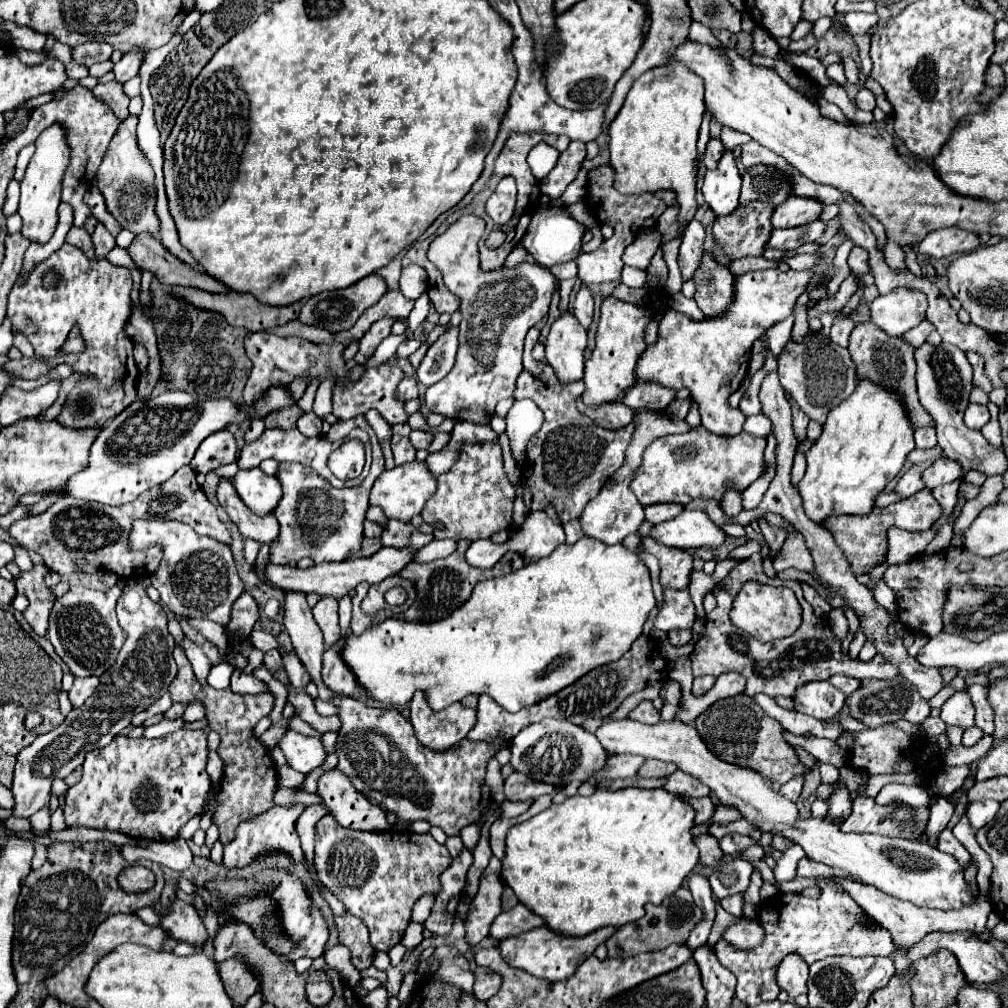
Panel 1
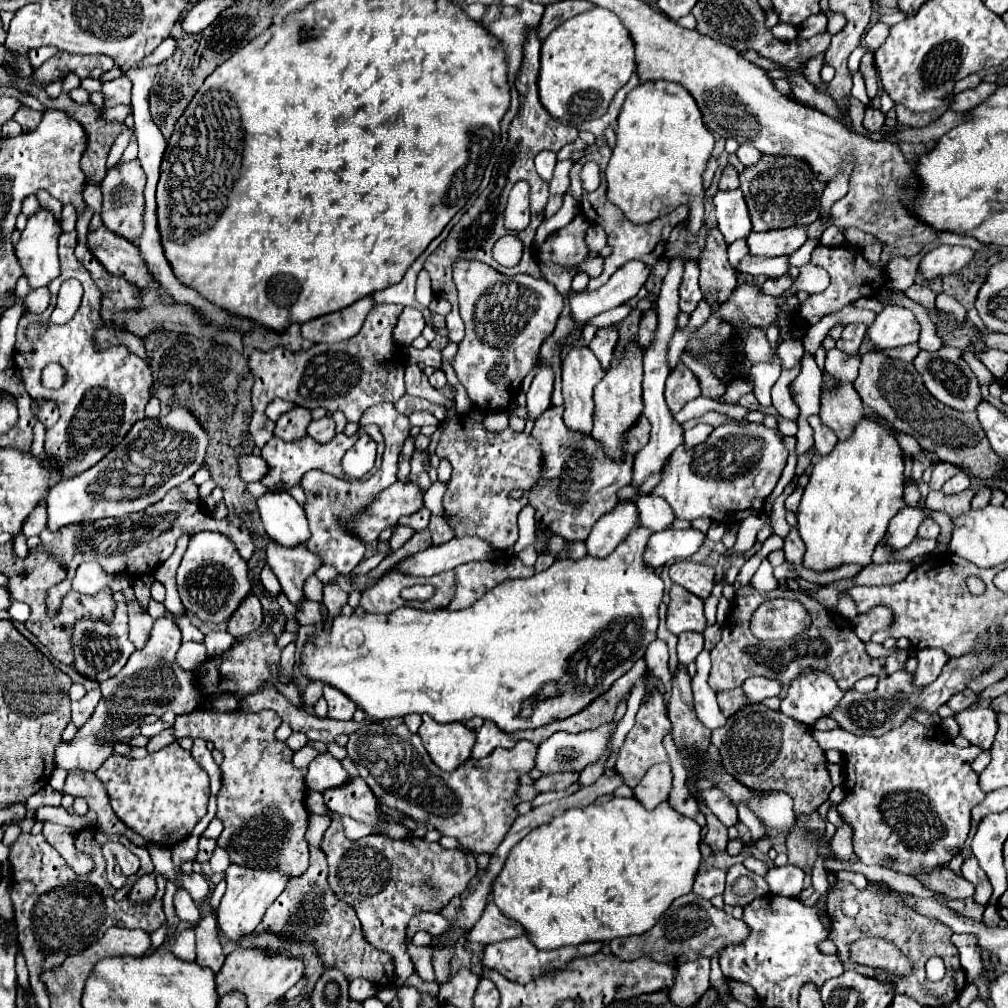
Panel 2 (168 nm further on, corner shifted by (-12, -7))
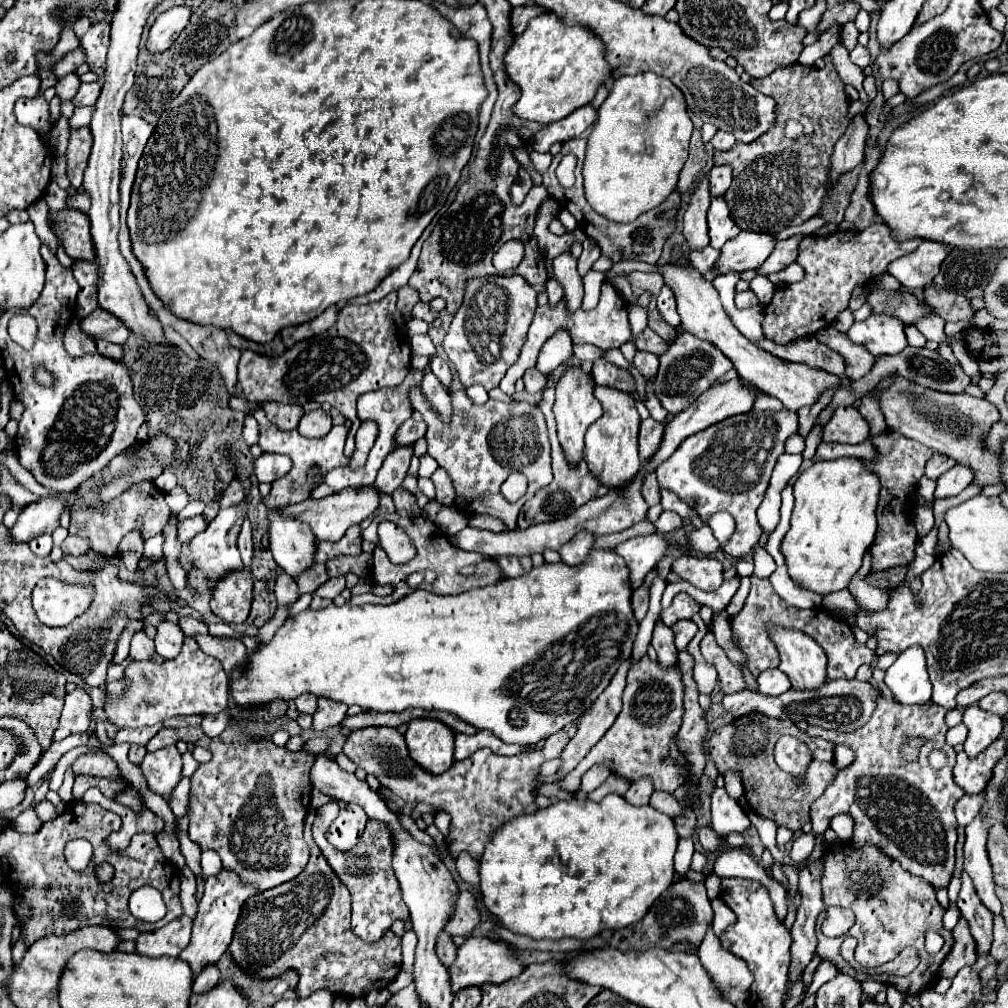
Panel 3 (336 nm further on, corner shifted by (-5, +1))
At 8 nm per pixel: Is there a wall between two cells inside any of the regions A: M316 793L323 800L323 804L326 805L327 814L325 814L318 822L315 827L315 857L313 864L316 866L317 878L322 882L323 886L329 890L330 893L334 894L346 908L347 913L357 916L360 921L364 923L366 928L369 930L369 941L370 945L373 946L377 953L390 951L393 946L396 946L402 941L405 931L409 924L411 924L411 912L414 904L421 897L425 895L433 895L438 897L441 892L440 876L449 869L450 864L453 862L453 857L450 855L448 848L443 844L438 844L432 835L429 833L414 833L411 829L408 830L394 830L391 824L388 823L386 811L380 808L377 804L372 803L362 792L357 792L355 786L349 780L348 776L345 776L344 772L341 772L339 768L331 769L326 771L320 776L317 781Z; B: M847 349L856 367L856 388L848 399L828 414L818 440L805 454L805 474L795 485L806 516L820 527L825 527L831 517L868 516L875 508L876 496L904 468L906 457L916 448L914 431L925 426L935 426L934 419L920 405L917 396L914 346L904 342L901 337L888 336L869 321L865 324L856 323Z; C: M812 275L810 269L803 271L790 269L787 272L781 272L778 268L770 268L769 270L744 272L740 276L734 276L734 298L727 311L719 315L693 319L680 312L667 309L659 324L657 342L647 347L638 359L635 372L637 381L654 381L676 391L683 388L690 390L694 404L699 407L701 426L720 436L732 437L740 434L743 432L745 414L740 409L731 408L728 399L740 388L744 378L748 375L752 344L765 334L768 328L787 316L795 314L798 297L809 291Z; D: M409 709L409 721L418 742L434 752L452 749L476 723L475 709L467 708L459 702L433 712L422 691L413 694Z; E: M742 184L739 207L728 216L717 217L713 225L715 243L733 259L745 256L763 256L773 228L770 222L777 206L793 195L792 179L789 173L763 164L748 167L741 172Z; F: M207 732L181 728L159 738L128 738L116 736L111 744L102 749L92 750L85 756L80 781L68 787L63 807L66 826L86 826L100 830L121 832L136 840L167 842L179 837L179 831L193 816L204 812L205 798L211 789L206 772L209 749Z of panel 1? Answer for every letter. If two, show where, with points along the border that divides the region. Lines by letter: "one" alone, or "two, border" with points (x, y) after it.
A: two, border (327, 813), (344, 827), (355, 830), (383, 831), (392, 828)
B: two, border (857, 381), (867, 379), (893, 391), (905, 408), (907, 418), (914, 430)
C: one
D: one
E: two, border (739, 207), (757, 199), (769, 203), (774, 208)
F: one

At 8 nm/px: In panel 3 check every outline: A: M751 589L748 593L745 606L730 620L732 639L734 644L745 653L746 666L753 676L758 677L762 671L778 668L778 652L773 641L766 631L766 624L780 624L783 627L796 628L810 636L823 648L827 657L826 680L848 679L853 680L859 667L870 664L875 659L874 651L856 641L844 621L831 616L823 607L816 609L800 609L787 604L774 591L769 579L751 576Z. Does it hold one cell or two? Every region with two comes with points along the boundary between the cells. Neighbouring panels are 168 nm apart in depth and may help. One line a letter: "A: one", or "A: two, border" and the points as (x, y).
A: one

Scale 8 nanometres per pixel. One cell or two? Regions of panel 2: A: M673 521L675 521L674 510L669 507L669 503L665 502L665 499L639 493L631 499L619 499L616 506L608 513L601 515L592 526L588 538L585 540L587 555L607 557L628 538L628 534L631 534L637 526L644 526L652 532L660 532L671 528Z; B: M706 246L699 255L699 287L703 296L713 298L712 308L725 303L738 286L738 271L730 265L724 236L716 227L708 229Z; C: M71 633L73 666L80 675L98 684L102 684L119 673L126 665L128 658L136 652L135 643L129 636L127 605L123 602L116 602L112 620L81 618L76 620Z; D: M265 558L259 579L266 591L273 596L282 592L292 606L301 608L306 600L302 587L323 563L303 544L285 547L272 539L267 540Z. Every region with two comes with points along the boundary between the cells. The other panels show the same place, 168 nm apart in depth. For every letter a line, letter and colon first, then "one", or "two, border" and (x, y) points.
A: two, border (634, 497), (637, 511), (639, 525)
B: one
C: one
D: two, border (265, 563), (275, 574), (281, 591)

